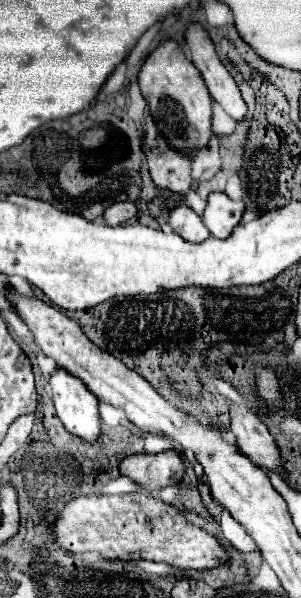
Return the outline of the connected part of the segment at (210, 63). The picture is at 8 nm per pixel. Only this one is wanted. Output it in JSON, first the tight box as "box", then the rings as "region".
{"box":[185,24,247,122],"region":[[[189,24],[185,38],[189,44],[189,58],[201,72],[213,100],[219,102],[223,106],[223,110],[235,122],[243,122],[247,118],[247,104],[241,98],[241,92],[239,92],[235,80],[231,78],[227,68],[221,64],[215,48],[213,48],[213,42],[209,40],[203,26]]]}

